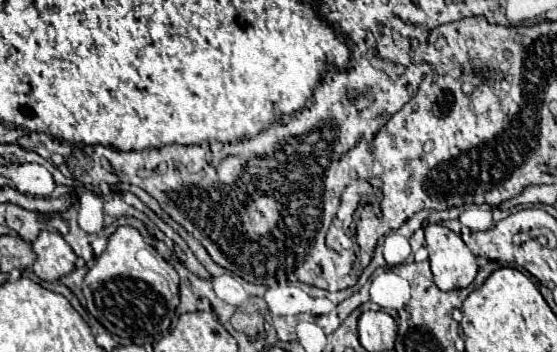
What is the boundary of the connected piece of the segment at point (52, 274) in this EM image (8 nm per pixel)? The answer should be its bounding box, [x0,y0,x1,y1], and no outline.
[31,231,77,283]

